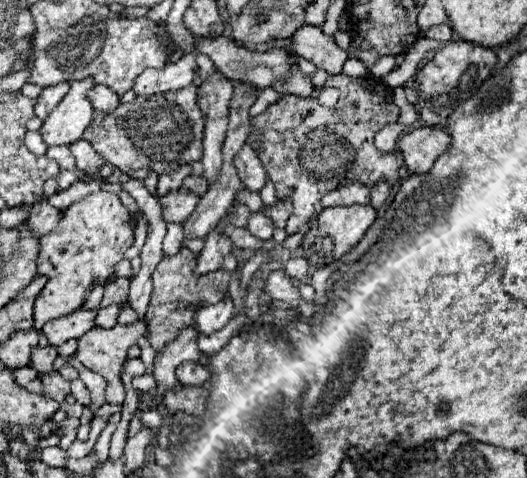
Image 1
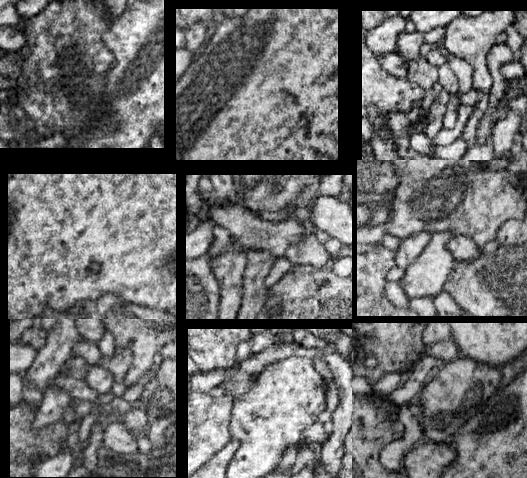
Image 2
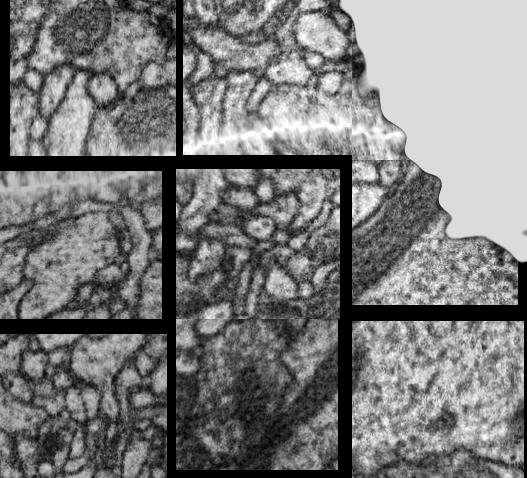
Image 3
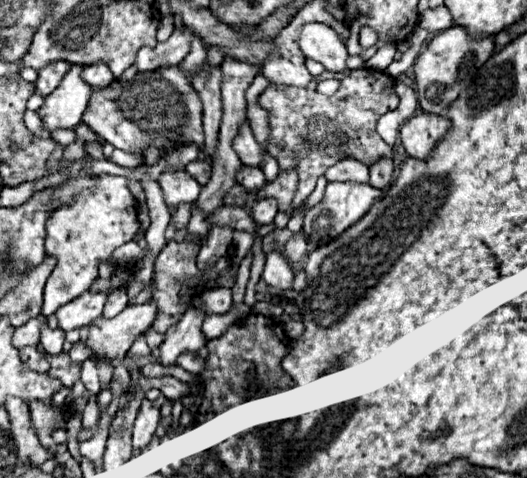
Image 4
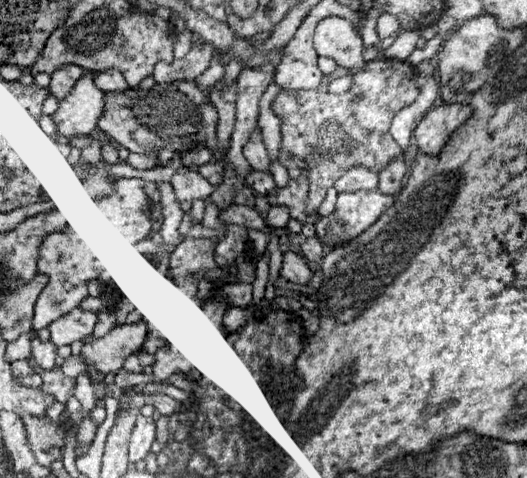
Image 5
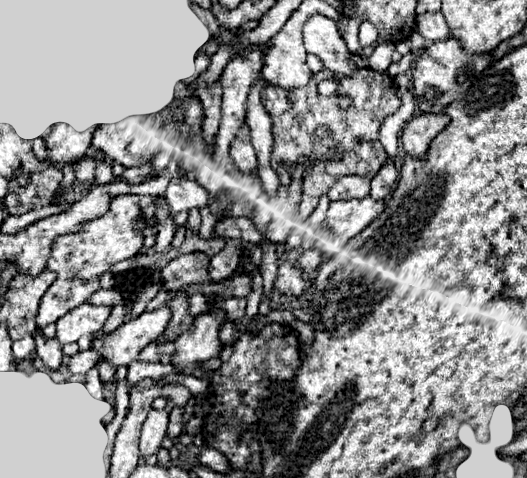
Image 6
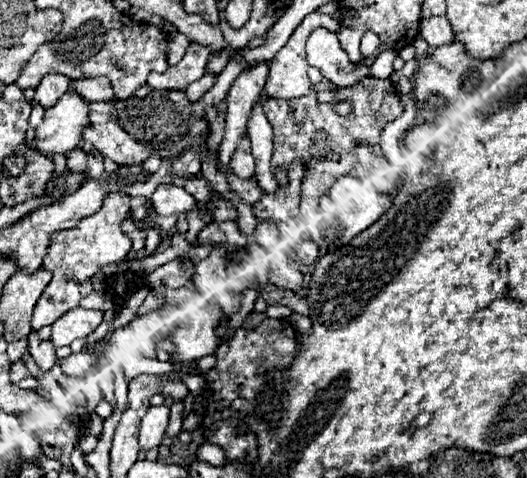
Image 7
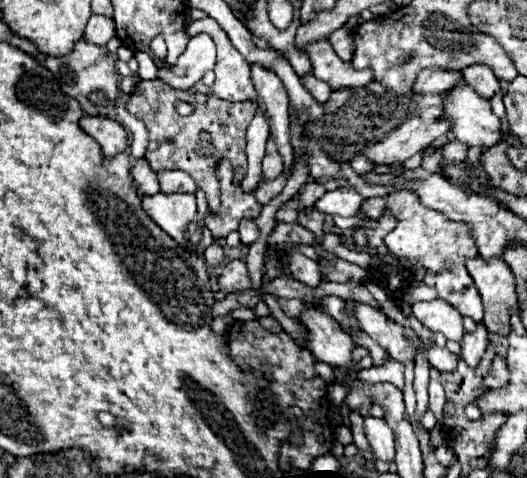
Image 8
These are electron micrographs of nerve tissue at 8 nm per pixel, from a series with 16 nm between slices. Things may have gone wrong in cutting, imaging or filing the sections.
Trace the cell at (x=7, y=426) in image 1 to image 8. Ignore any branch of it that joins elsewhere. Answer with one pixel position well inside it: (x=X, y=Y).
(x=522, y=393)

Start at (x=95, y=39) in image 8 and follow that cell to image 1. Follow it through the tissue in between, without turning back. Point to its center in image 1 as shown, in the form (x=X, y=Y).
(x=442, y=33)

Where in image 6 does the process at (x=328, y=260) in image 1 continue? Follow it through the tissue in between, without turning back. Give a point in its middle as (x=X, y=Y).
(x=346, y=219)

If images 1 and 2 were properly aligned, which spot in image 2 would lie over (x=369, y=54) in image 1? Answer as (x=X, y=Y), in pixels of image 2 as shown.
(x=374, y=371)

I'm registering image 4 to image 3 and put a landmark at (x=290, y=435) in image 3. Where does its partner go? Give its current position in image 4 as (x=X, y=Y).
(x=309, y=460)

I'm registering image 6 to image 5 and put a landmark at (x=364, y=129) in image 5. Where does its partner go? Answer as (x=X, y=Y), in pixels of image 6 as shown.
(x=355, y=137)

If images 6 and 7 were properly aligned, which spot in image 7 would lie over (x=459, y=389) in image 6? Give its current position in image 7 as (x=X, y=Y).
(x=451, y=385)

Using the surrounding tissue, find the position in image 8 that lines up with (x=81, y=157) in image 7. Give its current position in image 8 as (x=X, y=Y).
(x=450, y=150)

